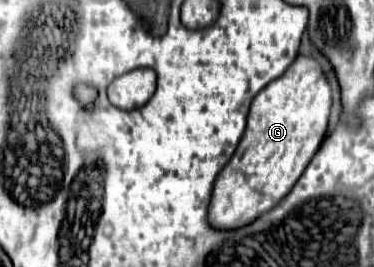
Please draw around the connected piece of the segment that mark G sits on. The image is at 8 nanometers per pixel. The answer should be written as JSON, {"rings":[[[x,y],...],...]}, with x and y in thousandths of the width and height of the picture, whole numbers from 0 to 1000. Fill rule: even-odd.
{"rings":[[[797,210],[781,247],[738,300],[727,300],[706,337],[690,345],[690,360],[674,375],[658,494],[636,539],[636,562],[615,592],[615,607],[599,622],[599,637],[583,652],[567,757],[556,787],[556,824],[572,854],[642,854],[684,824],[695,801],[733,779],[791,689],[791,674],[818,637],[824,607],[845,577],[882,442],[888,404],[888,330],[882,307],[861,262],[861,247],[829,217],[829,210]]]}

